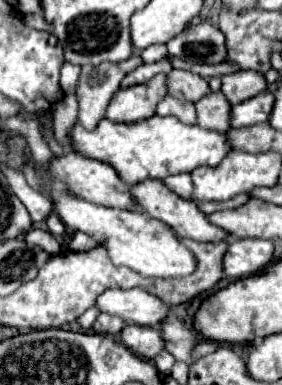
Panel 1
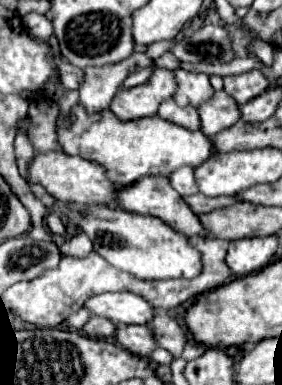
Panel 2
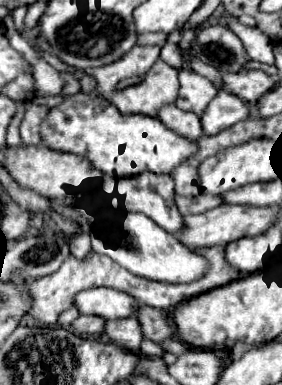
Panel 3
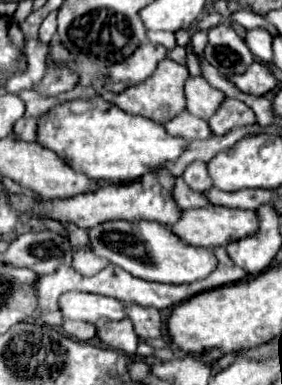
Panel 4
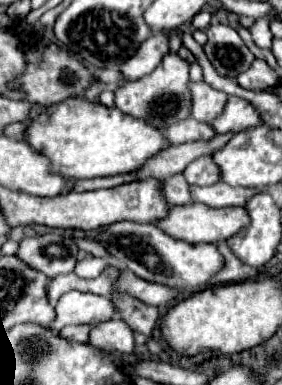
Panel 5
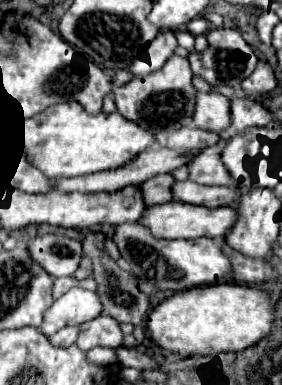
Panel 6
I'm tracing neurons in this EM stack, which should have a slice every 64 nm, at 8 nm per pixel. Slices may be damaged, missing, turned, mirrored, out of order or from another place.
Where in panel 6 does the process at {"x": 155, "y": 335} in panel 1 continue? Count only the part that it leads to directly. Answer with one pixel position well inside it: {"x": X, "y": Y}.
{"x": 101, "y": 331}

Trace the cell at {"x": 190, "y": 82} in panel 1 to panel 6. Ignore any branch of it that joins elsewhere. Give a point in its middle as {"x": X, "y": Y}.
{"x": 212, "y": 112}

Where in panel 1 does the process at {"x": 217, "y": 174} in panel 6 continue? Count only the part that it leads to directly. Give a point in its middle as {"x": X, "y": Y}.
{"x": 181, "y": 184}

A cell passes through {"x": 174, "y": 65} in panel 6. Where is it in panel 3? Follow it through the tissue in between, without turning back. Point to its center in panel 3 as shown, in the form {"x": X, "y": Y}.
{"x": 160, "y": 86}

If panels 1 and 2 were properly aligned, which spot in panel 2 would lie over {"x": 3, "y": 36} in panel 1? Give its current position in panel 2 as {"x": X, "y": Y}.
{"x": 3, "y": 36}

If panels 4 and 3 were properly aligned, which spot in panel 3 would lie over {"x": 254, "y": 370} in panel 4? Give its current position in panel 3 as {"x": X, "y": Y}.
{"x": 256, "y": 369}

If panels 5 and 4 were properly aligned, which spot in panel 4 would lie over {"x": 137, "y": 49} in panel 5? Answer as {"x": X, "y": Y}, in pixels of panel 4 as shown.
{"x": 140, "y": 49}

